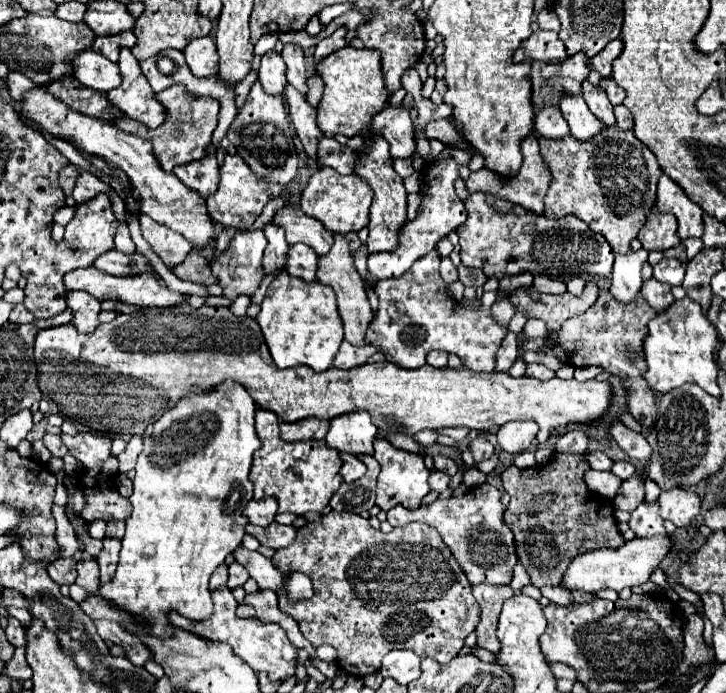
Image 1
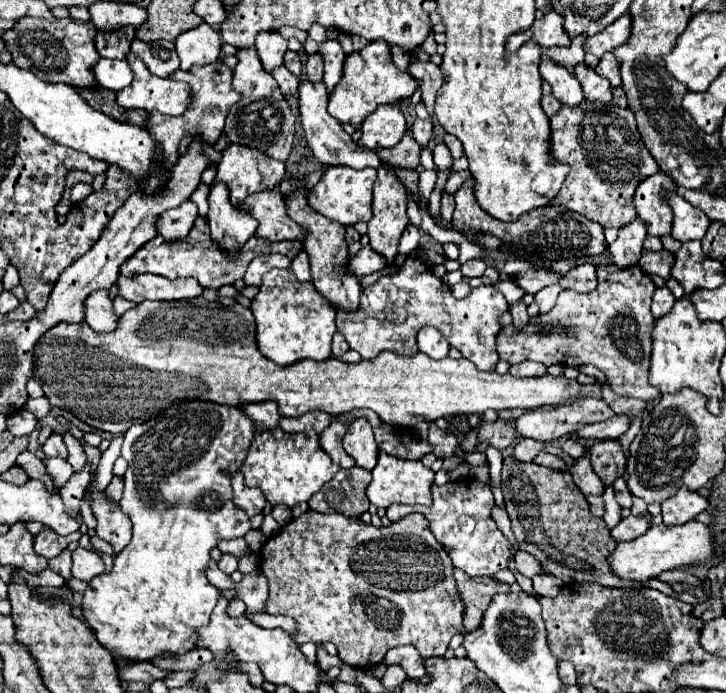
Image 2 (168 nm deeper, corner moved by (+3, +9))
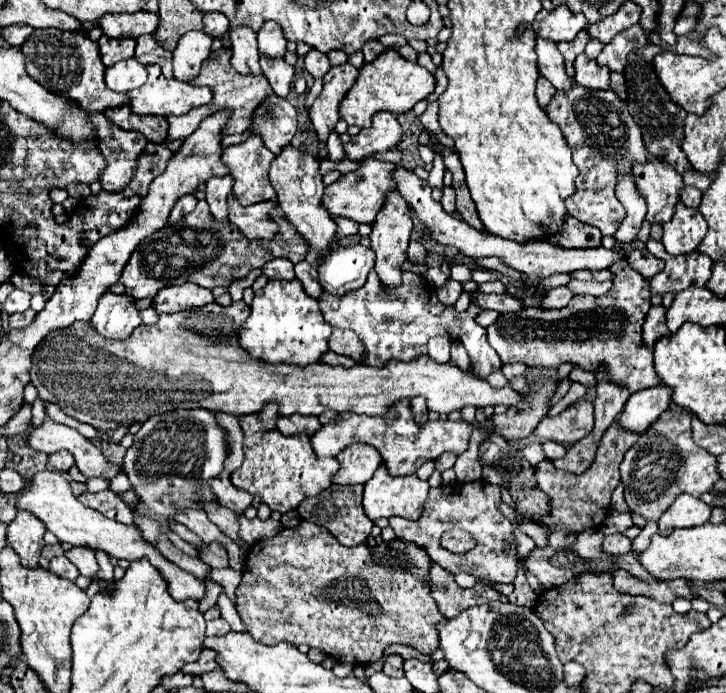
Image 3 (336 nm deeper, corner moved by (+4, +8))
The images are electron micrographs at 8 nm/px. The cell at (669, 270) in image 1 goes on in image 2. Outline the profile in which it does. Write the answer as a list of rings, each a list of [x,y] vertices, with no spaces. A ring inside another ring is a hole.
[[[645,250],[641,260],[639,260],[639,266],[645,274],[649,276],[659,276],[663,280],[671,278],[671,268],[675,264],[675,254],[671,254],[669,250],[661,250],[661,252],[649,252]]]

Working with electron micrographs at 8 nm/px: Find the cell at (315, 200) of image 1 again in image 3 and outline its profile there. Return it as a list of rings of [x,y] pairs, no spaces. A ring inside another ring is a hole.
[[[366,157],[360,167],[348,175],[342,175],[336,183],[324,189],[324,207],[330,215],[342,215],[356,223],[374,223],[378,211],[384,207],[386,195],[396,189],[396,181],[392,179],[394,163],[382,161],[376,157]]]

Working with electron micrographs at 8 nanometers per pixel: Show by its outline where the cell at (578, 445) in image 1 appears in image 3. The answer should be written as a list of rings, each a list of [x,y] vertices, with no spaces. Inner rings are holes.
[[[664,383],[634,393],[624,405],[618,421],[624,429],[644,433],[672,403],[672,389]]]

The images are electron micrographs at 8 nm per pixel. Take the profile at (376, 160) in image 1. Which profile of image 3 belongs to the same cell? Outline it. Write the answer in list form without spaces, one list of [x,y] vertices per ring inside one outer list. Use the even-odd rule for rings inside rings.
[[[398,191],[388,193],[388,201],[386,201],[384,209],[378,213],[378,217],[372,225],[372,233],[370,233],[372,251],[376,253],[376,267],[374,269],[386,287],[398,287],[402,283],[402,263],[408,259],[406,249],[410,243],[410,233],[412,233],[410,205],[402,199],[402,195]]]

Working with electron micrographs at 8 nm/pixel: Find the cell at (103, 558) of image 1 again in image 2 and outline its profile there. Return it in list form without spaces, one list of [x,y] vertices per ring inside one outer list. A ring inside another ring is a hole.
[[[105,492],[93,496],[93,514],[97,518],[97,528],[95,528],[97,536],[109,542],[115,554],[121,552],[125,544],[129,544],[131,540],[129,516],[125,516],[125,512],[121,512],[119,508],[113,510],[111,504],[107,502]]]

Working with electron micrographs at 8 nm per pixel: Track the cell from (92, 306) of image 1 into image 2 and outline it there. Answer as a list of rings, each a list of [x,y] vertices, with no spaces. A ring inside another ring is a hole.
[[[107,290],[91,292],[85,300],[85,322],[95,332],[111,332],[117,324],[117,314],[111,308],[111,298],[107,296]]]

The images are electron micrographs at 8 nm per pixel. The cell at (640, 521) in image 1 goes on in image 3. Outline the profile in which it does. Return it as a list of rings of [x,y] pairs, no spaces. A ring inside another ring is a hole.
[[[614,533],[614,535],[606,535],[604,543],[602,543],[602,551],[608,555],[624,555],[630,551],[630,539],[626,539],[622,533]]]

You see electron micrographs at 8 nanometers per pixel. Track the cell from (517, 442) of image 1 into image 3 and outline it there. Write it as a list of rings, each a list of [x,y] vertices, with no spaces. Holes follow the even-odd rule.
[[[578,401],[576,405],[568,407],[564,413],[556,417],[544,417],[534,429],[534,435],[540,439],[558,441],[562,445],[572,445],[584,439],[592,431],[592,427],[594,427],[592,403]]]

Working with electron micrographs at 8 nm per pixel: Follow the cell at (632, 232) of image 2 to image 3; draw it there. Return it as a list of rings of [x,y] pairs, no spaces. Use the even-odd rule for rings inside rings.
[[[632,173],[620,175],[618,185],[616,185],[616,197],[624,205],[626,217],[624,217],[624,221],[618,227],[614,237],[616,237],[618,243],[632,243],[634,237],[638,235],[638,231],[640,231],[644,217],[646,217],[646,201],[638,193]]]

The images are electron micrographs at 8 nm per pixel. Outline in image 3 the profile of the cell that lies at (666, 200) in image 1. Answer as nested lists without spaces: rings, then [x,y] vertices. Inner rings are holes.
[[[678,203],[674,217],[662,225],[662,245],[670,255],[692,253],[708,231],[708,223],[698,209],[688,209]]]

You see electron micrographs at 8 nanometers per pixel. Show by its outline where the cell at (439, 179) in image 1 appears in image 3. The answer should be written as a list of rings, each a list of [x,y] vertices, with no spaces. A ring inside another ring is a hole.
[[[360,243],[352,247],[336,247],[318,267],[318,283],[326,293],[346,295],[364,287],[372,267],[374,253],[370,247]]]

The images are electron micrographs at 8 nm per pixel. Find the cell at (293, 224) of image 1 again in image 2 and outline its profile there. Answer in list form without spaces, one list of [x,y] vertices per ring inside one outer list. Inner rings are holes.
[[[279,190],[269,192],[257,192],[249,196],[243,204],[245,210],[249,210],[257,220],[259,228],[255,236],[281,242],[281,240],[305,240],[305,228],[297,226],[289,214],[287,214],[287,200]]]

